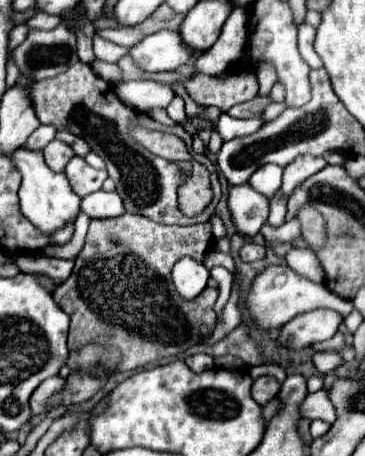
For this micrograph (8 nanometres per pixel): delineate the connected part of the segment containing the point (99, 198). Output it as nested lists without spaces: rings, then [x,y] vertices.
[[[96,191],[82,199],[82,211],[92,219],[104,219],[104,217],[120,217],[126,213],[122,199],[116,191]]]

